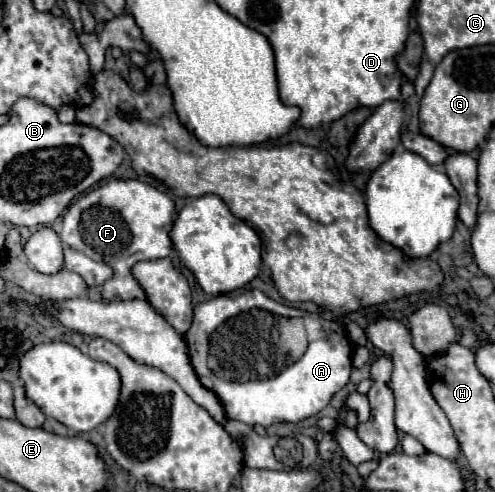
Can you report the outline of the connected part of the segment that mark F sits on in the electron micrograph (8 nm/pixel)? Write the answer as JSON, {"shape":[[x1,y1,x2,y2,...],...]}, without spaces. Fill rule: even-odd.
{"shape":[[110,179,90,193,74,201,62,219,62,241,76,251,102,261,114,269,110,281,104,283,102,297,112,299,144,299,144,291,136,285,130,269,138,261,152,261,172,255,170,229,174,223,174,201,156,187,138,179]]}

